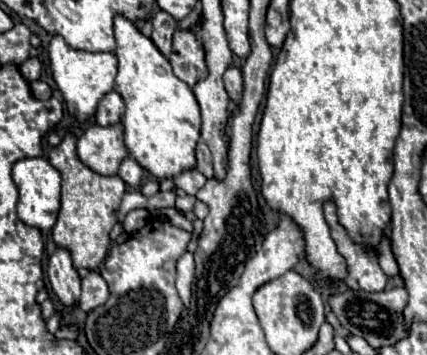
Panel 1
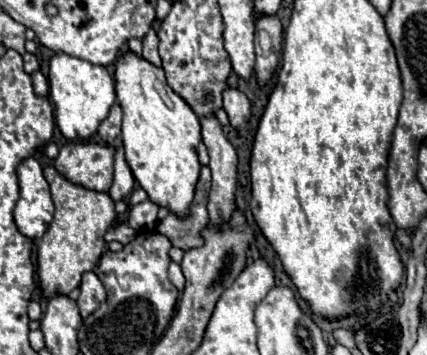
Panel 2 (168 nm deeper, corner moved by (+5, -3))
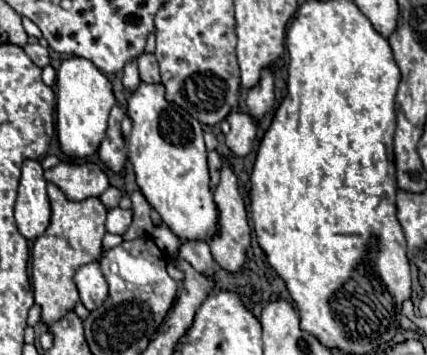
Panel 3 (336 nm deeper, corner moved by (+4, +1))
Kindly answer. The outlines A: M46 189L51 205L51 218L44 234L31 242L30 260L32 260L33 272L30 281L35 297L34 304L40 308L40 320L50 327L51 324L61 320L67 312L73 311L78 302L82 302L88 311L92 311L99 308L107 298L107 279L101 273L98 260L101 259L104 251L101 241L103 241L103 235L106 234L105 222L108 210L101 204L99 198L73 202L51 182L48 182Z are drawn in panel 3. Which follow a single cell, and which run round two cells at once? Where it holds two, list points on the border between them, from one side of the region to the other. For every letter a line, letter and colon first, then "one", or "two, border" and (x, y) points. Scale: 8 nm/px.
A: two, border (97, 262), (90, 261), (85, 263), (73, 276), (80, 301)

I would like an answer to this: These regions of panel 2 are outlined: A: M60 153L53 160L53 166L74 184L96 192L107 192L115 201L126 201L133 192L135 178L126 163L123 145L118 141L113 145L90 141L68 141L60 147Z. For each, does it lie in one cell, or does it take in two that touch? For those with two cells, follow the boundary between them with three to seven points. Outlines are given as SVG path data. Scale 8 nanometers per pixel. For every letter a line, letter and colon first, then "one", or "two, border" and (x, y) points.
A: two, border (114, 144), (116, 151), (113, 158), (112, 183), (107, 192)

